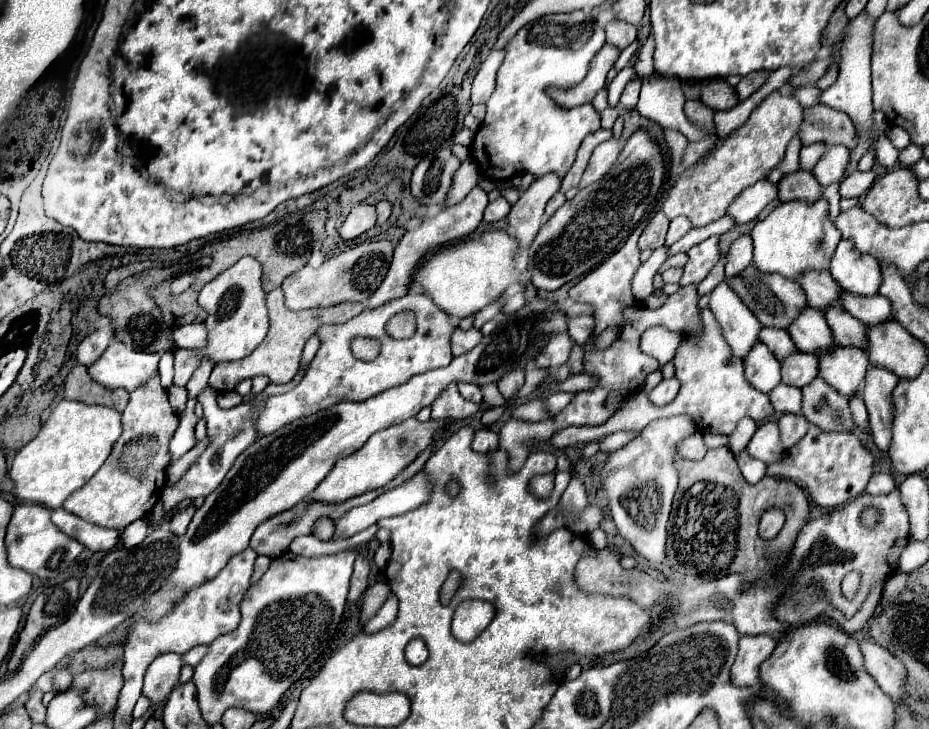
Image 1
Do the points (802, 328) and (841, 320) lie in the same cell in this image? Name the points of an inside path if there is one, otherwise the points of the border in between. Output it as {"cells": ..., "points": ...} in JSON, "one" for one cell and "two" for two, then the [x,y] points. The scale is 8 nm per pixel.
{"cells":"two","points":[[824,311],[827,323],[830,325],[830,330],[832,330],[832,334],[834,335],[835,345]]}

